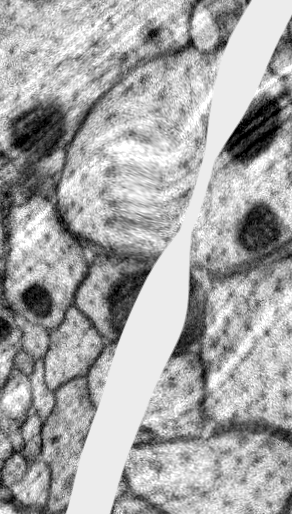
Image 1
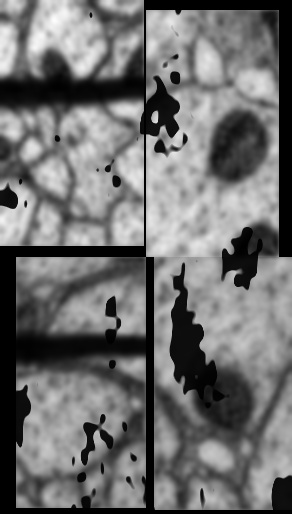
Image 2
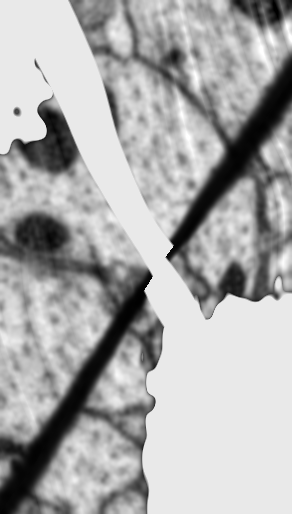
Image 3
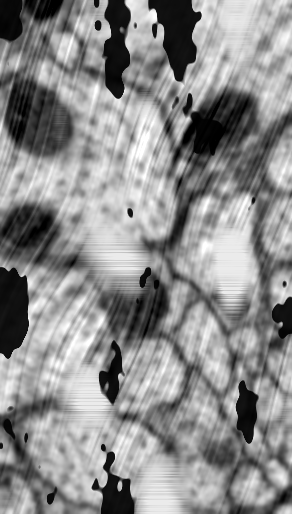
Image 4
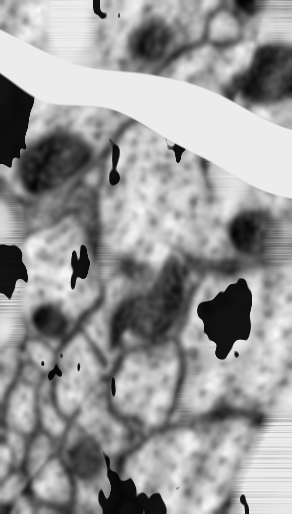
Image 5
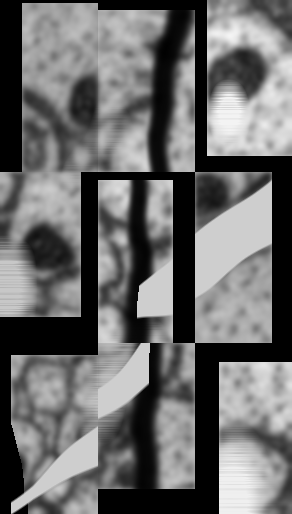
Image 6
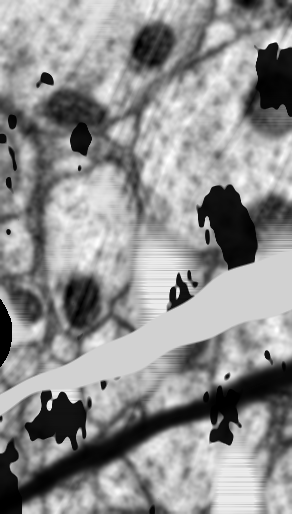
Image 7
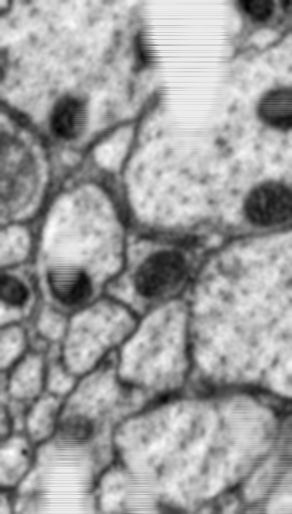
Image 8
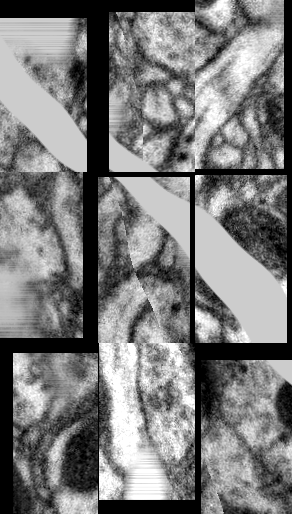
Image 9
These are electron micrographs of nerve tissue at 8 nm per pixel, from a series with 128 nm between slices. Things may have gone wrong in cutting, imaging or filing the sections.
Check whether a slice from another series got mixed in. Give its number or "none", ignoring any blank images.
9

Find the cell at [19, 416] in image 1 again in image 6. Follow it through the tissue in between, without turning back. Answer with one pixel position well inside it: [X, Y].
[45, 384]

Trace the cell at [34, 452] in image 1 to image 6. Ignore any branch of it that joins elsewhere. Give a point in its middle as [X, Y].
[71, 421]

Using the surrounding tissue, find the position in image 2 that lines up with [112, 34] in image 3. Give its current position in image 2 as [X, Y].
[216, 61]

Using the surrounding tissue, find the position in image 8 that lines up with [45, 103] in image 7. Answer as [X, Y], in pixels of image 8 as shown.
[52, 117]

